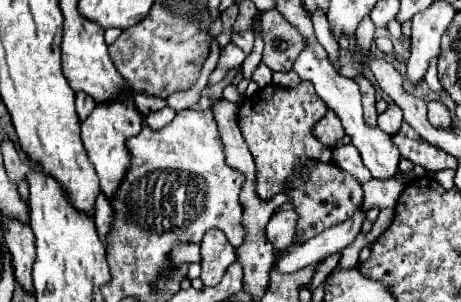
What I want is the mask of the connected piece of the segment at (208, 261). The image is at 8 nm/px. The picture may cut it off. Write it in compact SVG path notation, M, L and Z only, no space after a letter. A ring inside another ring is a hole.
M210 229L202 243L202 275L200 279L204 285L216 285L224 277L226 267L230 267L236 261L236 249L228 243L226 235L220 229Z

